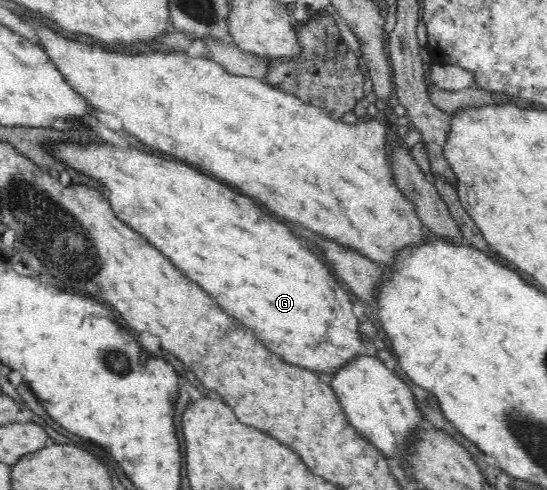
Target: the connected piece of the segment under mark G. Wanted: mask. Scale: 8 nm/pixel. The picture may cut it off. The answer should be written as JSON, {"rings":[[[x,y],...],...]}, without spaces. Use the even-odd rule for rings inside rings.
{"rings":[[[68,142],[53,144],[51,153],[105,186],[115,214],[119,214],[127,226],[135,226],[143,238],[151,238],[151,242],[155,242],[155,246],[159,246],[159,250],[163,250],[163,254],[167,254],[167,258],[171,258],[171,262],[175,262],[187,278],[197,282],[211,298],[215,298],[227,314],[249,326],[273,354],[295,366],[321,372],[327,380],[358,358],[361,332],[355,332],[359,322],[353,316],[353,304],[347,292],[331,276],[329,268],[311,254],[287,226],[261,212],[251,198],[235,194],[205,173],[199,174],[196,168],[193,170],[181,162],[163,160],[141,150],[119,148],[101,142],[89,145]]]}

